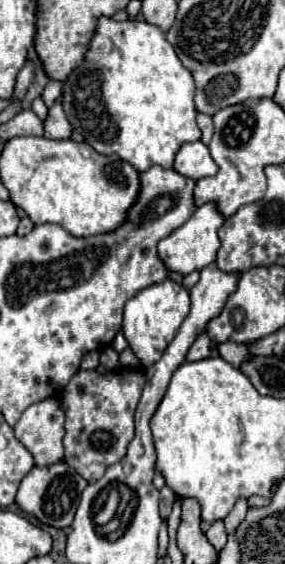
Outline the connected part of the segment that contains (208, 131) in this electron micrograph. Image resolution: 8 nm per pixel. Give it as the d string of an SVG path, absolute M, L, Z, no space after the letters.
M197 114L197 124L203 132L203 144L209 144L211 142L211 136L213 136L213 118L209 114Z

